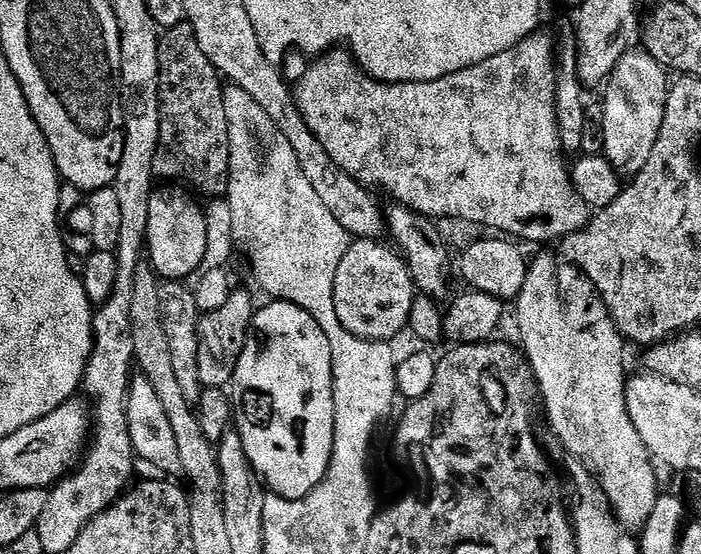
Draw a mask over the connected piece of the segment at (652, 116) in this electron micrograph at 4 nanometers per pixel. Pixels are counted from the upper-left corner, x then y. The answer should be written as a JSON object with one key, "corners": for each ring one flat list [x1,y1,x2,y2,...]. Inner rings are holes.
{"corners":[[640,54,636,64,628,65,628,62,621,62,616,65,614,73,603,89,603,92,605,92,604,122,602,121,604,148,602,155,605,160,612,164,613,170,621,177,631,178,638,175,642,166,646,166,646,161,650,159,650,150,654,150,654,142,658,142,668,94,664,76,666,77,665,69,655,63,651,56]]}

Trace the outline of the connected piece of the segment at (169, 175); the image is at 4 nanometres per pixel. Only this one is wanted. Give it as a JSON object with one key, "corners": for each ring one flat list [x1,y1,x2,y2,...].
{"corners":[[182,23,173,28,167,29,160,37,160,133,158,134,158,146,154,154,152,163,153,177,162,179,164,182,175,182,180,186,187,186,193,193,201,192,204,196,223,197,228,190,228,173,230,171,230,142,228,141,228,123,226,122,226,107,223,105,223,94,225,85,222,83,222,77,216,71,210,58,202,54,202,46,198,46,198,38,194,30,187,24]]}

